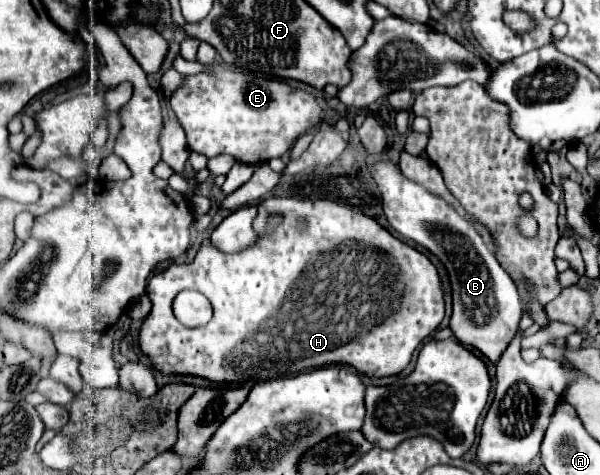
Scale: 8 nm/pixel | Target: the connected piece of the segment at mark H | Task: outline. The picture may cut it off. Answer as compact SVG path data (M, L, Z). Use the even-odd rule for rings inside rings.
M270 197L258 205L258 215L254 219L254 231L260 239L256 241L256 245L252 245L240 253L228 255L228 253L218 251L210 241L204 241L192 263L168 267L166 271L160 271L158 275L154 275L148 281L146 293L148 293L150 301L154 301L154 307L140 327L138 341L140 341L140 351L152 361L154 369L158 369L162 375L194 375L194 377L208 379L212 383L248 383L248 381L258 383L258 381L270 381L276 377L300 373L304 369L316 369L316 367L324 367L324 365L334 363L334 365L350 365L358 373L366 375L368 379L382 379L382 377L392 377L392 375L402 373L408 367L408 363L412 361L412 353L416 351L416 347L426 337L430 337L444 319L444 295L442 295L438 271L432 265L432 261L422 251L418 251L412 245L402 243L400 239L390 235L374 217L364 215L354 207L340 205L340 203L330 201L328 198L312 201L312 199L295 199L292 197ZM272 213L282 215L280 225L274 225L274 227L268 225L268 217ZM300 219L306 221L306 229L298 227ZM182 289L196 289L208 297L208 301L212 303L212 309L214 309L214 317L210 319L208 325L198 327L198 329L190 329L190 327L184 327L182 323L176 321L176 317L172 313L172 299Z

